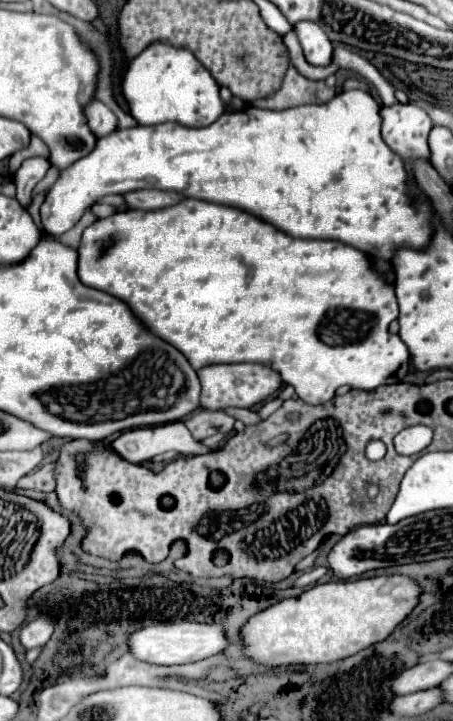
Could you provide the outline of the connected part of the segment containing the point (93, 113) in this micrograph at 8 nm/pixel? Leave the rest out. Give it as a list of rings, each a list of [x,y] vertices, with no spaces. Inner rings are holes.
[[[93,100],[85,108],[85,116],[89,120],[89,128],[97,138],[109,136],[111,132],[117,130],[117,116],[99,100]]]

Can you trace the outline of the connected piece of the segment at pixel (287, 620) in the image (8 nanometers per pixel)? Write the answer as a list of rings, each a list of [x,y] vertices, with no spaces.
[[[385,574],[385,576],[373,576],[373,578],[359,578],[359,580],[347,580],[347,582],[327,582],[327,584],[317,584],[313,586],[311,590],[303,592],[301,596],[297,598],[287,598],[287,600],[281,600],[277,602],[275,606],[259,612],[257,616],[253,616],[241,630],[243,634],[243,640],[245,640],[245,652],[251,660],[259,662],[259,664],[267,664],[267,666],[285,666],[285,664],[323,664],[323,662],[335,662],[335,660],[341,660],[341,658],[347,658],[347,656],[353,656],[377,642],[383,642],[411,612],[413,608],[419,604],[419,596],[423,594],[421,586],[417,584],[417,580],[409,578],[409,576],[401,576],[401,574]]]

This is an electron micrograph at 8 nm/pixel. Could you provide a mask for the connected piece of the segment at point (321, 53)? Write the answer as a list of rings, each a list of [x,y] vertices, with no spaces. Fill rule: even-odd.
[[[299,22],[295,24],[295,30],[299,34],[299,42],[303,46],[307,62],[313,66],[329,66],[333,46],[325,32],[313,22]]]

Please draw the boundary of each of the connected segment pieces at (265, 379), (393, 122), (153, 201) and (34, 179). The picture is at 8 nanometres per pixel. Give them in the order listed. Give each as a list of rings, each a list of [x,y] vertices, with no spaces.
[[[211,364],[203,366],[197,370],[199,380],[201,380],[201,396],[199,396],[199,406],[203,410],[225,410],[231,406],[237,408],[251,408],[269,394],[277,392],[281,386],[279,374],[269,370],[267,366],[261,364]]]
[[[395,104],[389,108],[383,106],[381,118],[383,140],[405,160],[409,172],[409,158],[429,158],[427,134],[433,128],[433,124],[425,110],[413,104]]]
[[[133,190],[123,194],[127,208],[139,208],[139,210],[155,210],[165,208],[171,204],[177,204],[177,200],[183,200],[177,192],[165,192],[165,190]]]
[[[27,158],[21,164],[21,168],[13,174],[13,184],[17,186],[17,200],[23,206],[31,204],[31,190],[39,180],[43,180],[47,170],[49,170],[47,158]]]

